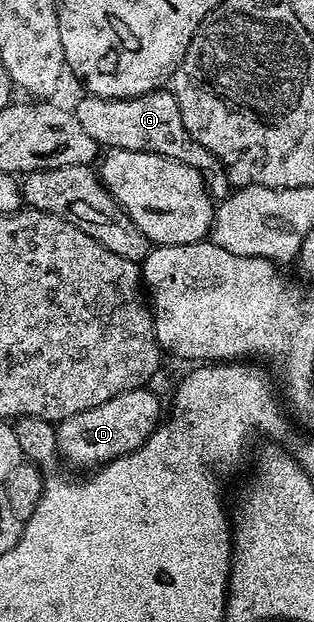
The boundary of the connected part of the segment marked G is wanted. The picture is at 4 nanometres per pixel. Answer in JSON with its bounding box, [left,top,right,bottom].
[76,90,232,202]

